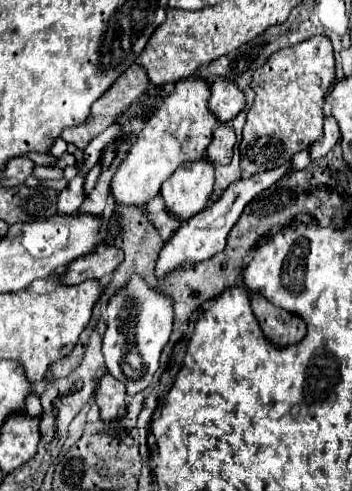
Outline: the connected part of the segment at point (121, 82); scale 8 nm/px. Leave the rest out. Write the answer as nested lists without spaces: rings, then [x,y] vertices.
[[[135,63],[125,73],[115,79],[115,85],[95,101],[91,107],[91,117],[83,125],[75,125],[71,129],[63,129],[61,139],[65,143],[73,143],[77,149],[85,149],[87,143],[105,131],[115,119],[127,111],[129,105],[139,101],[139,97],[149,89],[149,79],[145,71]]]

